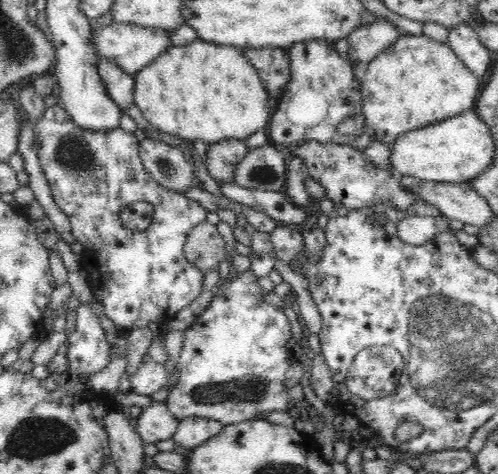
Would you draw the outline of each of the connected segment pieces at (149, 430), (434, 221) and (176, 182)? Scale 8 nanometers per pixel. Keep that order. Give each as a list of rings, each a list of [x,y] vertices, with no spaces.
[[[152,401],[136,418],[136,432],[144,443],[156,444],[170,440],[178,428],[178,420],[167,407],[167,401]]]
[[[412,215],[400,220],[397,224],[397,233],[408,244],[424,244],[427,240],[432,240],[432,236],[436,236],[438,232],[451,232],[452,228],[448,222],[449,218],[444,215],[437,217]]]
[[[146,136],[140,143],[139,157],[145,172],[168,191],[186,193],[196,178],[192,162],[176,146]]]

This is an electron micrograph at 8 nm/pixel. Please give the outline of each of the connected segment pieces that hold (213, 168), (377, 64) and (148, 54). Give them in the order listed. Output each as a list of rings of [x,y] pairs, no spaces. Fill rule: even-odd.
[[[237,138],[210,144],[205,160],[209,174],[218,184],[232,183],[236,166],[248,151],[245,140]]]
[[[424,33],[400,35],[357,77],[365,133],[374,141],[390,145],[406,132],[459,116],[474,106],[480,83],[449,44],[436,42]]]
[[[113,21],[112,24],[95,27],[92,24],[92,40],[99,57],[105,60],[113,60],[113,62],[120,66],[130,75],[135,75],[141,68],[151,64],[161,53],[170,49],[173,46],[170,33],[166,29],[141,27],[140,25],[124,24]]]

